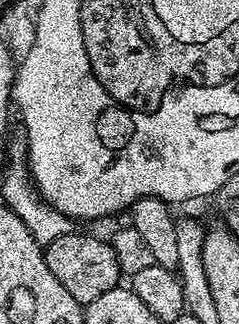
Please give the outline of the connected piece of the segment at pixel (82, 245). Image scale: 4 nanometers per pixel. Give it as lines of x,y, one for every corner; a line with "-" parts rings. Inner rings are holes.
62,231
53,242
43,248
47,270
59,278
63,290
75,298
81,305
95,302
107,294
107,290
118,287
122,283
123,273
115,258
115,250
108,239
100,240
97,236
88,236
85,232

